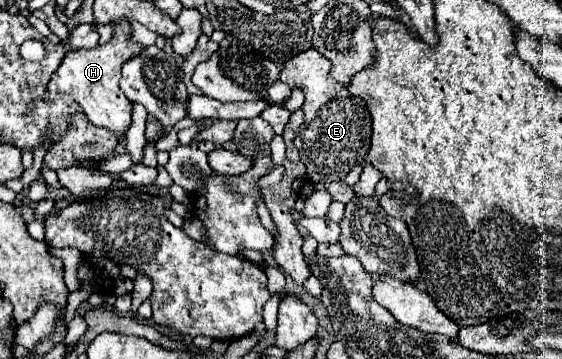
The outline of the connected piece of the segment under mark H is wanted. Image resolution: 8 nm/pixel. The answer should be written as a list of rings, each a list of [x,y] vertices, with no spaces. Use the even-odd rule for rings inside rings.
[[[118,20],[112,26],[114,26],[114,34],[112,34],[110,42],[100,44],[92,50],[78,48],[78,50],[68,52],[64,56],[62,64],[52,74],[52,78],[48,82],[48,90],[50,92],[68,92],[82,106],[86,118],[92,124],[104,126],[116,134],[124,134],[132,120],[130,118],[132,104],[120,90],[120,68],[122,68],[122,62],[140,54],[142,48],[138,44],[128,42],[128,32],[130,32],[128,20]]]

